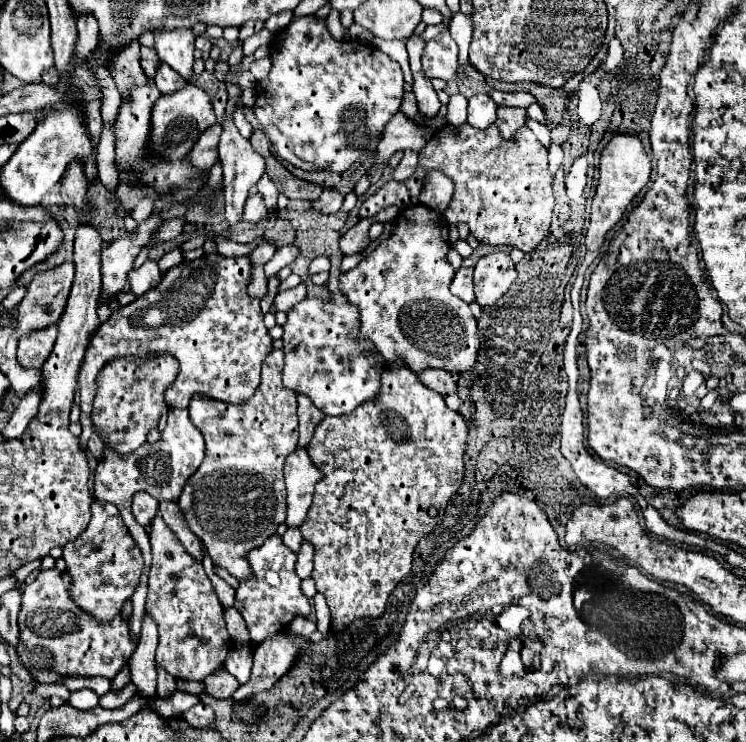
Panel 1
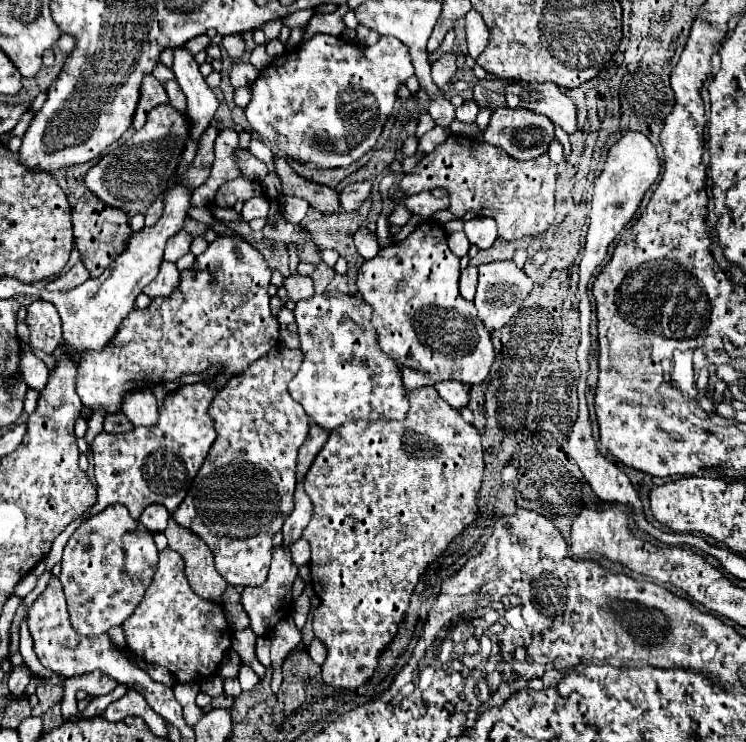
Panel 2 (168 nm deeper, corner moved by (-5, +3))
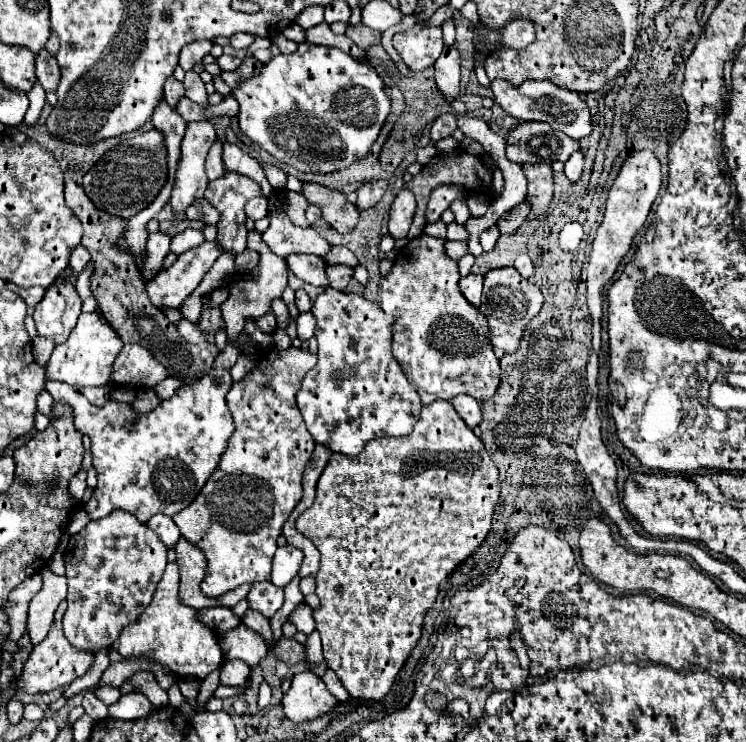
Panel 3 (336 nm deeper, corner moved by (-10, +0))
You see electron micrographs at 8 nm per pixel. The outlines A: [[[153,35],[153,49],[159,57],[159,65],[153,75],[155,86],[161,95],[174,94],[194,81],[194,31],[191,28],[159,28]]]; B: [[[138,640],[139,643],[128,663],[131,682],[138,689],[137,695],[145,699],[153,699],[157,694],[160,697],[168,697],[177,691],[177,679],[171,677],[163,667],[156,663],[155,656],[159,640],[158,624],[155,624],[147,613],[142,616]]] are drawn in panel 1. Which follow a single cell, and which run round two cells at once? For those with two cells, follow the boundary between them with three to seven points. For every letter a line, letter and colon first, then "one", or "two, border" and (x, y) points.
A: two, border (159, 62), (162, 61), (167, 64), (188, 82)
B: two, border (157, 665), (156, 680), (156, 694)

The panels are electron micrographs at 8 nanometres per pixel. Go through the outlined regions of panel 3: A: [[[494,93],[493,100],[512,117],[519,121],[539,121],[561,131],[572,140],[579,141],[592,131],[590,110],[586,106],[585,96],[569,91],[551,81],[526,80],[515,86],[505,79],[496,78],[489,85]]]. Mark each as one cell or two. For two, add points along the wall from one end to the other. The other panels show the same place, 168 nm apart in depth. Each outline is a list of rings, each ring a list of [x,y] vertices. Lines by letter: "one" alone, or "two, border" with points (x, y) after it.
A: one

